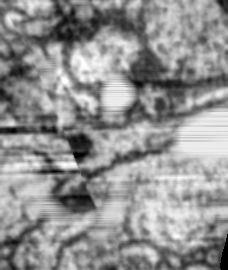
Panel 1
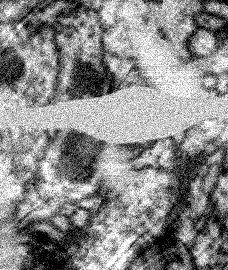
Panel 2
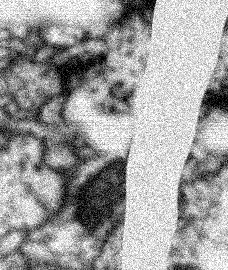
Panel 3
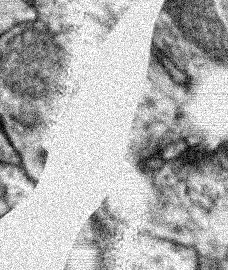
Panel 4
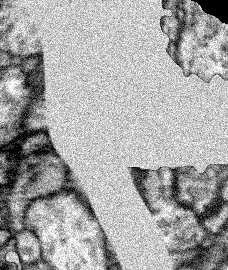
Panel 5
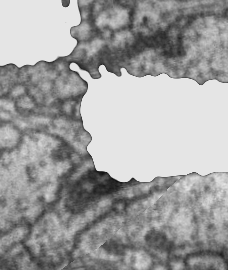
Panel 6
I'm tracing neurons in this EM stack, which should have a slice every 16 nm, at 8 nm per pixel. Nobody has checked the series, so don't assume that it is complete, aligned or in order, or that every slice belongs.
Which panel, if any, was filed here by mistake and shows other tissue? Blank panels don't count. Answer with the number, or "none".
4

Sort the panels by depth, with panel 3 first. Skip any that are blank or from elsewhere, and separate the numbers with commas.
3, 2, 6, 1, 5

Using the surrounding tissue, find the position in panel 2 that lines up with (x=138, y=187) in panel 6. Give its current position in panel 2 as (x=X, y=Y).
(x=54, y=165)

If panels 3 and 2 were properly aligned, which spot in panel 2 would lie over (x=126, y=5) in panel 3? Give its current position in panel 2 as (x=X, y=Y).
(x=177, y=242)

